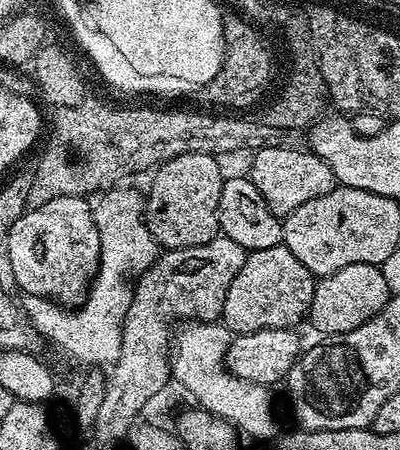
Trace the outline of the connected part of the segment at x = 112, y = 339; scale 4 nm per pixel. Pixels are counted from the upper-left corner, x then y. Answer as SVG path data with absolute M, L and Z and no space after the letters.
M114 186L110 189L107 189L100 197L102 197L98 202L95 201L93 211L94 211L94 219L96 220L96 228L100 237L100 260L98 261L97 272L94 275L94 281L91 282L90 289L87 291L86 298L83 299L83 302L77 308L67 308L59 305L56 302L52 302L49 298L44 297L32 297L28 296L24 303L24 312L27 316L27 319L30 321L31 329L39 335L42 334L46 339L50 340L52 343L56 344L58 347L62 348L66 353L70 354L72 357L76 358L83 365L86 366L110 366L117 362L120 356L120 345L123 339L123 326L124 326L124 318L127 316L128 306L131 304L131 296L132 290L129 286L129 283L126 284L126 276L135 275L142 273L148 267L150 267L155 259L158 257L160 253L160 247L155 239L151 236L150 230L147 228L145 224L145 199L143 195L138 194L136 191L130 188L120 188L121 186Z

